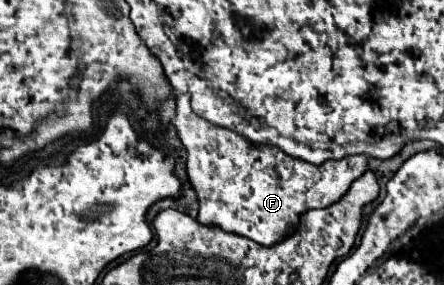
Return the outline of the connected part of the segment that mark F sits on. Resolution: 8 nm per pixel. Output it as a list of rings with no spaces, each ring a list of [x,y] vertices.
[[[181,93],[177,97],[175,127],[177,127],[177,135],[181,143],[187,149],[187,173],[199,197],[199,221],[203,225],[221,227],[221,231],[247,237],[263,247],[273,247],[279,243],[279,239],[289,237],[293,229],[297,229],[299,217],[305,211],[323,209],[323,207],[337,203],[349,191],[351,183],[369,169],[367,155],[351,155],[351,157],[343,157],[337,161],[327,161],[323,165],[311,165],[303,159],[289,157],[277,147],[257,145],[231,129],[217,127],[205,121],[203,117],[195,115],[189,105],[187,93]]]

